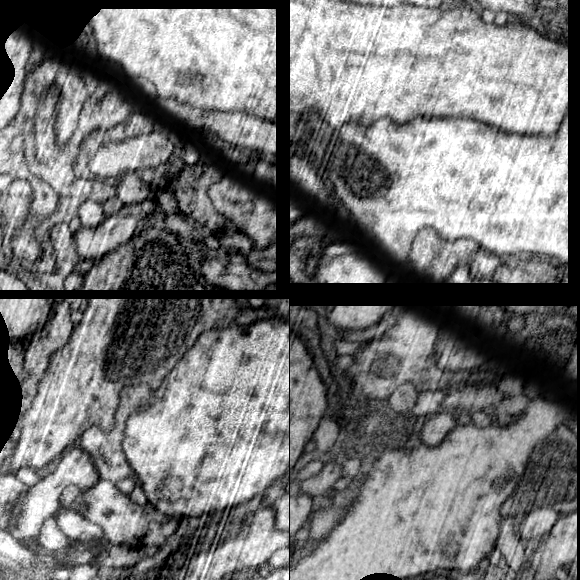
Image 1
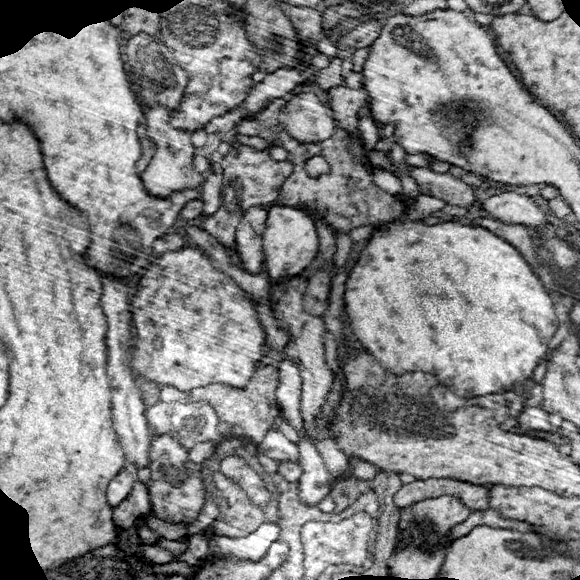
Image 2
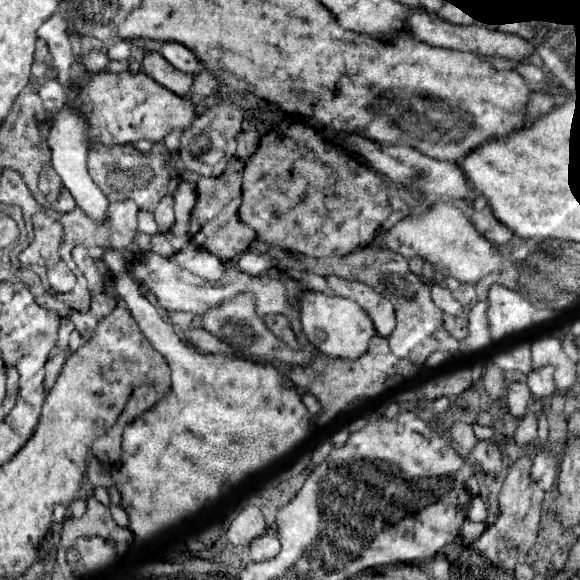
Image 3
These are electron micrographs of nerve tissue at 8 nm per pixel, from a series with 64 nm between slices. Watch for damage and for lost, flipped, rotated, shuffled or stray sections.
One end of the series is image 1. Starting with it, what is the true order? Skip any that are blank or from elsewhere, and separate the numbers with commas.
1, 2, 3

